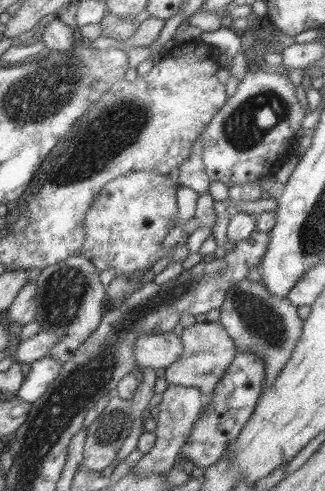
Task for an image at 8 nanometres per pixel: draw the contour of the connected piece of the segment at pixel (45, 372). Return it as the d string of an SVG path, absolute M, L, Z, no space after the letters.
M45 355L39 360L30 363L30 370L24 381L20 384L14 396L29 404L35 402L42 396L49 383L57 376L61 368L59 360L53 360Z

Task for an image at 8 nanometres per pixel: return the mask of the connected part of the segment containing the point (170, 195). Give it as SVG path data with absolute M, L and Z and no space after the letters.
M129 172L109 180L85 211L85 239L77 257L86 259L99 272L110 269L115 276L149 270L157 260L169 255L161 242L177 220L178 188L157 172Z

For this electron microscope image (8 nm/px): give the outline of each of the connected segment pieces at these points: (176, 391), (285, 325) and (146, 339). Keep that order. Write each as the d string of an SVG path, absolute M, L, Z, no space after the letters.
M168 384L167 389L163 391L163 400L158 405L159 412L156 419L154 430L156 439L150 451L147 451L137 461L133 467L133 472L139 474L166 474L173 467L177 453L187 441L189 431L195 424L197 417L204 406L204 397L199 394L196 388Z
M247 277L225 291L217 322L223 325L237 351L249 351L263 359L265 388L273 383L273 379L291 356L291 351L299 342L303 326L303 320L297 315L297 306L289 304L287 298L275 298L261 282L250 281Z
M155 332L141 333L135 337L133 356L137 369L164 368L164 370L179 358L182 342L174 333Z

